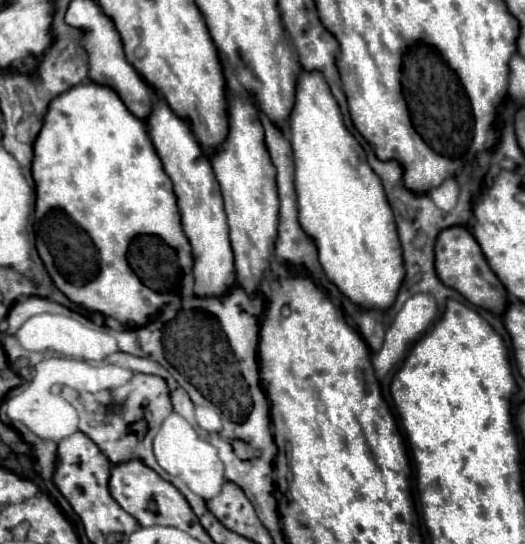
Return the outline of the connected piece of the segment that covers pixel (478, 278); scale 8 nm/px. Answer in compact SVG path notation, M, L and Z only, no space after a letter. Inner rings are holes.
M447 228L437 236L435 242L435 268L437 268L437 276L441 278L443 284L447 284L449 288L455 288L461 296L465 296L471 304L497 312L501 314L503 308L507 308L507 292L503 288L503 284L499 282L499 278L491 272L477 240L469 234L469 230L465 228Z

